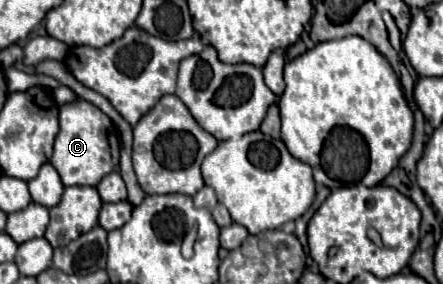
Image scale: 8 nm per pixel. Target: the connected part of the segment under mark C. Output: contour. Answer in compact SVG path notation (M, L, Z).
M83 98L67 102L59 108L59 134L55 138L55 152L51 164L59 172L65 186L97 186L99 180L113 172L119 164L119 138L107 114Z

